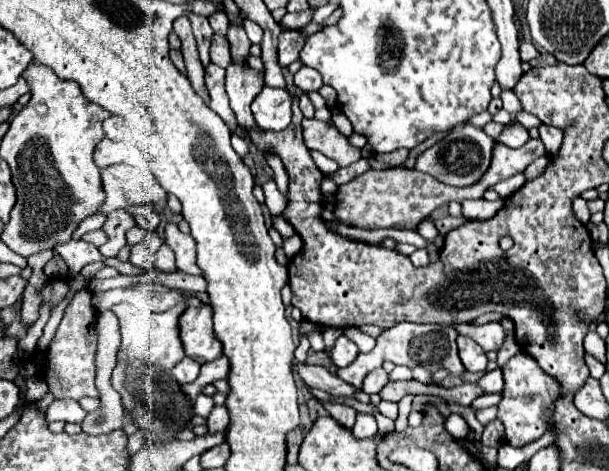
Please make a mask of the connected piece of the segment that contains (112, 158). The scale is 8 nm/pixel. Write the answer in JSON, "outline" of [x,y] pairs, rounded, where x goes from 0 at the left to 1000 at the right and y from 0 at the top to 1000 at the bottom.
{"outline":[[[167,295],[154,321],[154,346],[171,359],[177,350],[197,346],[200,342],[200,325],[197,325],[197,308],[181,299],[181,295]]]}

